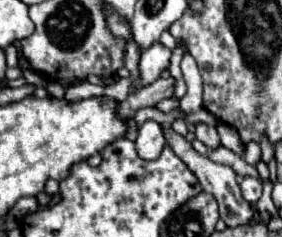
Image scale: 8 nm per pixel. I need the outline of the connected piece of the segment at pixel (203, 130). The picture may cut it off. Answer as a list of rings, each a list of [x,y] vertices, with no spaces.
[[[198,122],[194,128],[196,128],[196,138],[198,138],[200,142],[204,142],[210,150],[216,148],[216,146],[220,146],[218,130],[216,130],[214,126],[208,126],[208,124],[204,124],[204,122]]]

